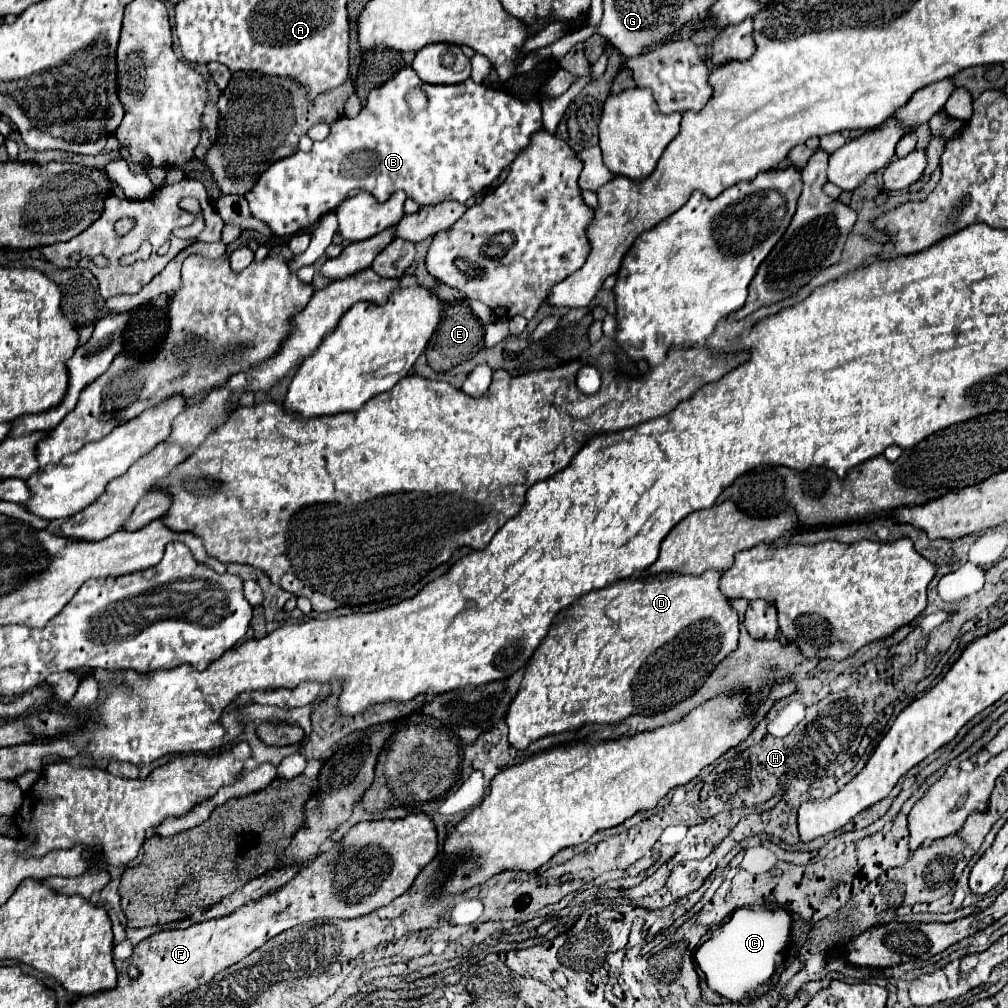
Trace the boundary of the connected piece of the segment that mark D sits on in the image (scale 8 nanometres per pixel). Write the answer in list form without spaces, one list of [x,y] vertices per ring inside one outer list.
[[[705,571],[703,575],[683,575],[683,573],[671,573],[671,575],[663,575],[663,577],[639,577],[639,579],[623,579],[619,583],[613,583],[605,589],[597,589],[591,591],[587,595],[583,595],[581,599],[577,599],[577,603],[569,605],[567,609],[563,609],[555,619],[553,625],[549,629],[549,633],[543,637],[543,641],[539,643],[537,651],[533,653],[525,677],[521,681],[519,693],[513,699],[513,703],[509,705],[509,713],[505,715],[505,721],[509,725],[509,743],[515,749],[525,749],[529,747],[533,741],[553,735],[553,733],[563,733],[563,731],[575,731],[581,725],[585,725],[587,721],[593,723],[619,723],[629,715],[657,715],[661,711],[667,711],[671,707],[675,707],[677,703],[685,701],[687,697],[691,697],[697,689],[705,683],[705,679],[711,675],[711,671],[721,663],[721,659],[725,659],[731,651],[737,649],[737,639],[739,639],[739,617],[737,611],[731,607],[731,601],[721,593],[719,589],[719,579],[723,577],[723,571]]]

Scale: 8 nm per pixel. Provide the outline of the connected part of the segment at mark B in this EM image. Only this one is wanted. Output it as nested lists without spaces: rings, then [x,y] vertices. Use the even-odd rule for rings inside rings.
[[[405,67],[391,81],[369,93],[367,105],[357,117],[339,117],[335,123],[331,123],[329,137],[315,143],[309,153],[297,151],[265,169],[257,183],[247,191],[245,199],[249,201],[253,217],[269,225],[271,233],[279,237],[295,235],[301,229],[317,223],[353,189],[371,191],[379,201],[387,201],[397,189],[403,189],[419,205],[435,205],[445,199],[465,203],[469,197],[489,187],[499,173],[513,163],[519,151],[529,145],[531,133],[537,129],[541,129],[541,105],[537,99],[529,99],[525,103],[501,89],[479,85],[473,79],[459,85],[427,85],[411,67]],[[413,87],[427,93],[427,107],[419,113],[411,113],[405,101],[407,91]]]

